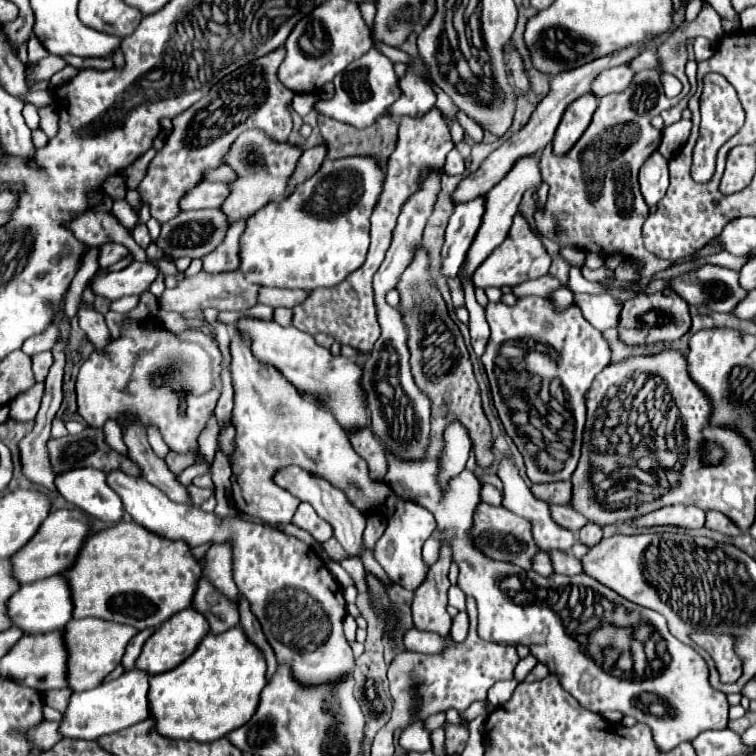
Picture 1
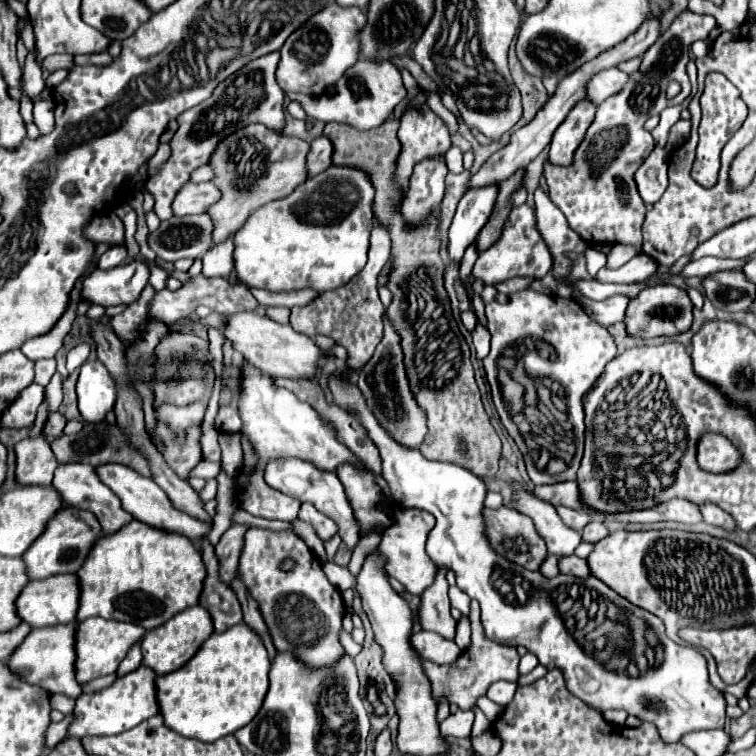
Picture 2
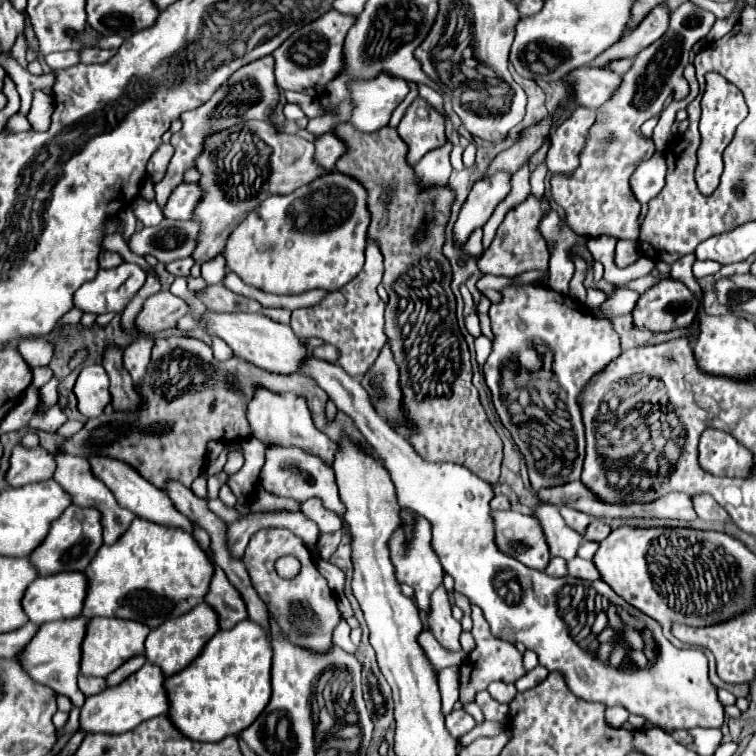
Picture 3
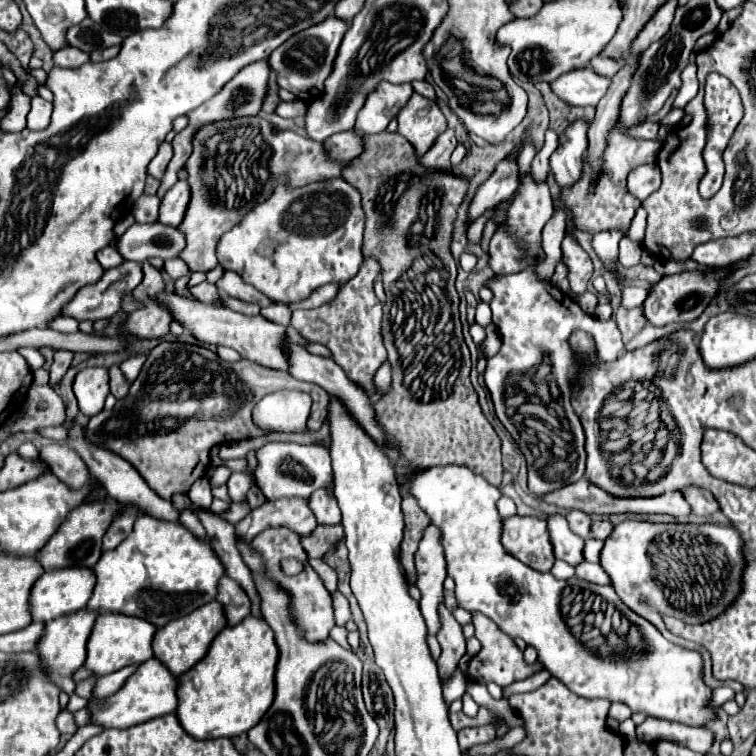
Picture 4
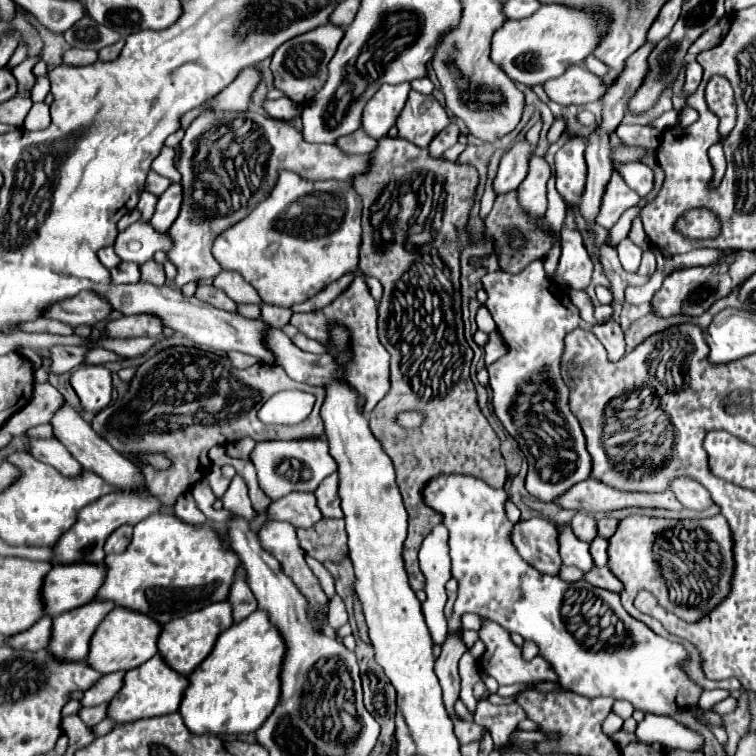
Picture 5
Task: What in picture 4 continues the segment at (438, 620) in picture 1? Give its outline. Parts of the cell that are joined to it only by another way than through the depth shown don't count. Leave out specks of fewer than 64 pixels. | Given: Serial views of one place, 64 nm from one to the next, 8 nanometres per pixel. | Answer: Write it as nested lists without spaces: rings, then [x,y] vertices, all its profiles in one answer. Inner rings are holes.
[[[444,604],[440,606],[440,618],[442,618],[442,630],[440,630],[438,642],[442,646],[442,654],[436,660],[436,666],[438,666],[440,680],[446,682],[448,678],[452,678],[452,674],[458,666],[458,660],[466,652],[466,638],[462,636],[462,626],[444,608]]]

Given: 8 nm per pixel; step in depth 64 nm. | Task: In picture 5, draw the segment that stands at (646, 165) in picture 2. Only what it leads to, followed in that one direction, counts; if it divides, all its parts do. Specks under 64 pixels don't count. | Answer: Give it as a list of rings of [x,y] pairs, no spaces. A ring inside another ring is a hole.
[[[614,162],[616,172],[622,176],[622,180],[638,192],[638,196],[646,196],[654,186],[654,172],[642,164],[642,162]]]

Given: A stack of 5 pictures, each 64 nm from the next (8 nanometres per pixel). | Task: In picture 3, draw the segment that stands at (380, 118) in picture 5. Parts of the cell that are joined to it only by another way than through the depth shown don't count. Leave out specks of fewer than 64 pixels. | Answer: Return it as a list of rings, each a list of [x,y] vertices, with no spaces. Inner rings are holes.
[[[380,74],[376,80],[366,80],[366,82],[352,82],[350,84],[352,90],[352,98],[356,100],[356,108],[352,112],[352,124],[360,130],[360,132],[376,132],[380,128],[384,128],[392,116],[392,112],[396,110],[396,106],[406,98],[406,94],[410,92],[408,84],[404,80],[392,80],[390,76]]]

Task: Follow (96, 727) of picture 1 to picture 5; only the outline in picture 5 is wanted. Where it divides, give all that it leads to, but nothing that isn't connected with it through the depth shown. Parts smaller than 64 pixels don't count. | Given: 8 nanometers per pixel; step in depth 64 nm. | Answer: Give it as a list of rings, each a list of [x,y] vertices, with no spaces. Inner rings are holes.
[[[156,654],[146,664],[126,672],[126,684],[112,698],[108,716],[114,718],[118,724],[122,724],[122,722],[132,722],[132,720],[140,720],[140,718],[172,714],[172,712],[176,712],[180,708],[186,686],[188,686],[188,678],[178,674],[176,670],[172,670],[164,662],[164,658],[160,654]]]

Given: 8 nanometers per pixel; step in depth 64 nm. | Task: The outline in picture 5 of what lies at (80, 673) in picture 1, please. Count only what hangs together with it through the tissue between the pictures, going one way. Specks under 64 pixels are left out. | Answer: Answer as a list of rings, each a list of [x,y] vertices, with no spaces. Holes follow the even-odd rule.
[[[114,608],[98,626],[98,630],[94,632],[92,640],[90,640],[90,652],[86,662],[96,668],[102,674],[110,674],[110,672],[118,672],[118,670],[132,670],[140,664],[144,664],[146,660],[150,660],[158,648],[158,636],[160,636],[162,626],[150,618],[148,614],[130,610],[130,608]]]

